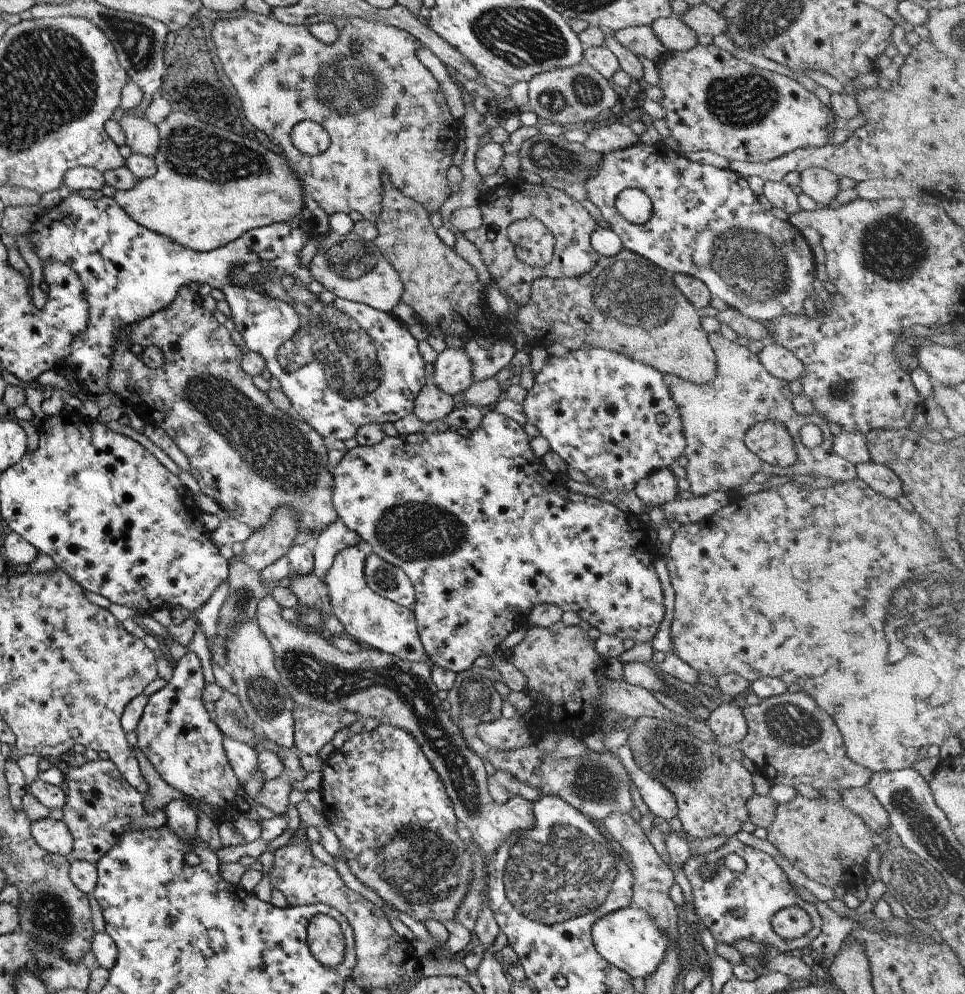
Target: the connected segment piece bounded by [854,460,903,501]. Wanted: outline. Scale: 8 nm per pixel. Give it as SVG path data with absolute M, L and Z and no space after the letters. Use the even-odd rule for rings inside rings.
M873 461L865 464L856 464L856 477L862 480L871 490L885 498L895 501L902 494L900 478L893 476L887 467Z

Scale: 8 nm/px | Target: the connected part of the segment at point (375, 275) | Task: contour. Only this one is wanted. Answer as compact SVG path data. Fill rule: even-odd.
M352 231L344 235L338 235L333 232L327 233L322 238L316 254L311 258L307 268L311 278L316 283L319 283L325 290L340 299L363 303L384 313L390 313L391 308L400 300L402 284L397 273L389 266L389 263L381 256L381 253L376 250L376 246L372 241L362 242Z

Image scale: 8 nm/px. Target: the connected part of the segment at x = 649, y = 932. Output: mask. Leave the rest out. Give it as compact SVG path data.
M633 903L598 918L590 928L592 943L603 960L628 974L630 978L645 978L661 962L667 945L664 935L647 916L647 912Z

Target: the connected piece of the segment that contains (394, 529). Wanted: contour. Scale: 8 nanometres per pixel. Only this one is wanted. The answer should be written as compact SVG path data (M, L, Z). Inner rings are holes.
M492 409L481 418L479 428L471 432L447 430L437 434L420 431L410 435L384 436L378 445L357 445L341 457L331 473L334 478L331 500L339 520L362 538L367 551L400 568L412 582L414 604L411 611L420 643L429 662L442 669L461 673L472 666L477 656L493 654L498 650L498 644L512 630L526 626L528 612L537 605L555 605L562 612L573 612L597 632L617 636L621 640L629 638L634 644L651 642L663 620L663 595L654 571L661 558L649 539L648 525L636 515L621 512L619 508L599 500L597 496L574 493L565 477L554 476L545 468L541 458L535 457L529 447L530 440L521 425Z

